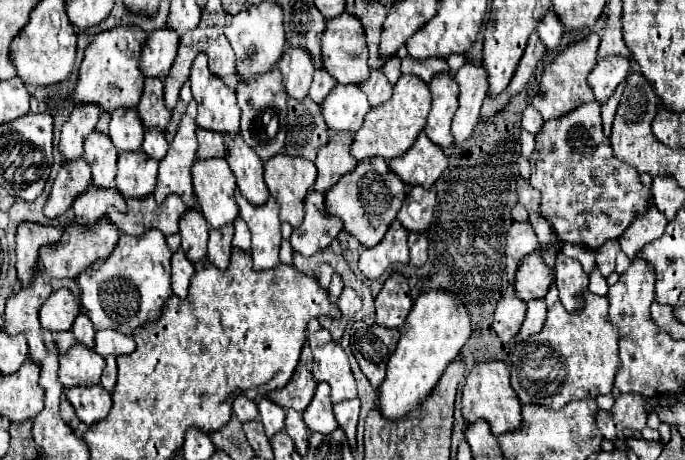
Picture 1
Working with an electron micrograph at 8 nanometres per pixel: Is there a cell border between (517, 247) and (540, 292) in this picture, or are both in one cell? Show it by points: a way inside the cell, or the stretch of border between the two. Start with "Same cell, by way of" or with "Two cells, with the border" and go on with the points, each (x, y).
Two cells, with the border (511, 287), (514, 283), (516, 272), (518, 271), (518, 268), (520, 267), (522, 260), (528, 254), (533, 254), (535, 251), (538, 251)

